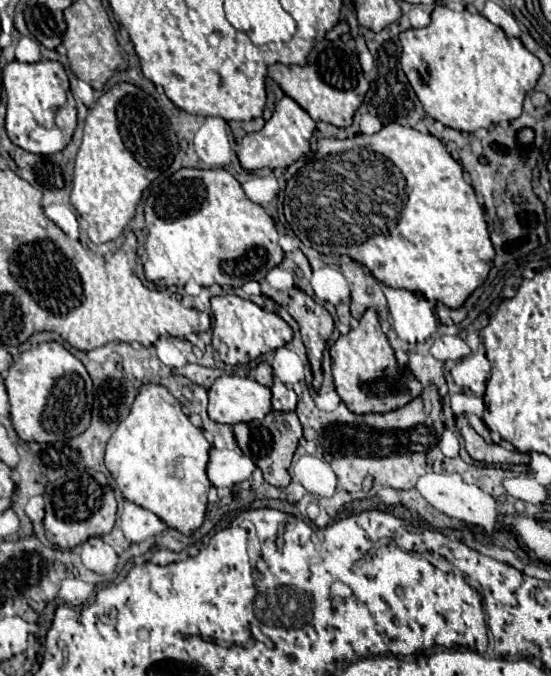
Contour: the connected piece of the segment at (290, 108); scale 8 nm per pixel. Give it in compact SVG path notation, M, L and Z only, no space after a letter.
M282 97L276 103L276 109L274 109L274 115L270 117L270 121L266 121L266 125L260 131L248 133L240 141L240 145L236 149L240 165L248 171L256 171L262 167L286 169L288 165L292 165L294 161L298 161L302 155L306 155L310 151L310 137L312 137L314 129L316 129L314 119L294 99Z

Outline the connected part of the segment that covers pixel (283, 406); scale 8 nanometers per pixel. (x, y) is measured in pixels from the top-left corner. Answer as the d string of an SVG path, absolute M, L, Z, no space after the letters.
M274 377L272 385L272 407L276 411L294 411L296 409L296 393L286 387L278 377Z

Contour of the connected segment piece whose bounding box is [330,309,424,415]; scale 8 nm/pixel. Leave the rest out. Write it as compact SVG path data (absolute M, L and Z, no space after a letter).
M368 309L362 315L356 329L338 337L338 341L330 349L330 355L336 393L340 395L344 405L358 415L390 413L402 409L412 399L424 393L422 383L412 375L412 371L408 367L398 365L394 351L380 327L378 313L374 309Z

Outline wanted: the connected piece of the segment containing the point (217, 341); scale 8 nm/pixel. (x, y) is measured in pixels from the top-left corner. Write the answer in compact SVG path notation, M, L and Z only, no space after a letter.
M218 295L212 297L212 317L214 317L214 333L212 347L218 351L220 359L226 365L242 365L258 359L264 353L276 351L292 341L290 325L276 313L268 313L256 303L242 299L238 295Z

